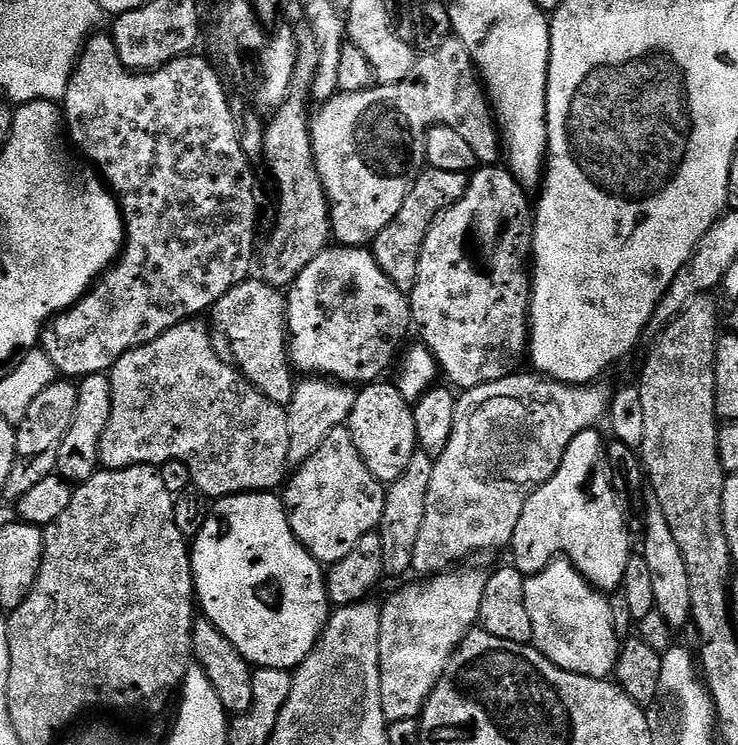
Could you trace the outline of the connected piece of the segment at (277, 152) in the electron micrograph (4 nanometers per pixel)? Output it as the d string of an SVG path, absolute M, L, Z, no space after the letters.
M289 94L285 96L284 100L275 109L276 112L272 116L272 121L267 121L264 130L264 150L262 153L262 160L268 163L268 172L272 175L272 180L276 183L276 221L272 224L272 229L268 232L268 237L263 237L262 243L258 248L258 276L264 283L269 284L272 288L278 288L281 290L287 289L298 278L298 274L302 274L302 270L306 270L306 266L310 266L310 262L314 262L314 258L318 258L318 254L323 252L325 248L330 244L330 202L324 198L324 186L320 182L320 174L316 170L316 158L312 154L314 153L314 141L312 138L312 126L310 123L310 111L308 112L308 104L300 96L295 94Z

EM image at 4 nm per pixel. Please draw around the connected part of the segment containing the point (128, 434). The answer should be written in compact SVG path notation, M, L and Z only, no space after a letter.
M200 318L183 320L181 324L176 324L170 330L166 330L166 334L154 338L154 342L146 342L126 354L122 354L122 358L116 360L116 364L111 368L108 376L112 405L110 406L110 420L106 422L106 430L102 434L100 442L100 468L113 472L139 464L159 466L171 460L177 460L190 470L190 478L195 488L209 498L240 496L244 492L270 492L279 489L286 480L284 468L286 469L288 464L288 443L290 442L290 424L285 405L270 402L270 398L266 398L249 380L241 377L235 364L216 353L216 348L212 345L213 333L210 331L209 325L205 321L204 325L202 321L203 319Z

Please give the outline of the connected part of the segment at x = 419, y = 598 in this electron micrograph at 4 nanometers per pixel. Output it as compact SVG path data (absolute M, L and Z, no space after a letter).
M449 570L441 572L431 578L421 579L420 584L412 584L409 588L404 588L401 592L396 592L388 601L383 601L380 610L380 693L382 694L382 714L384 719L391 722L393 720L416 720L420 711L424 709L424 703L430 698L434 686L442 678L444 667L450 662L450 658L456 653L458 645L464 641L464 636L477 627L480 619L480 606L482 604L482 593L486 590L486 582L489 573L485 572L456 572L460 570Z

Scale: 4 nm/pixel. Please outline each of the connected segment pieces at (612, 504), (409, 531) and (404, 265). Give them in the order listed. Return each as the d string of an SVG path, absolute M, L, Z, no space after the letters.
M587 428L578 434L578 438L566 446L558 470L526 502L522 518L518 518L518 526L514 526L510 545L511 563L525 578L540 572L553 560L563 558L570 561L595 588L605 594L611 594L623 585L626 562L630 562L634 554L634 540L628 535L628 524L624 521L616 491L612 489L606 467L605 437L600 437L598 433L596 428Z
M418 450L414 458L410 458L406 474L387 485L378 531L382 538L384 570L389 577L400 576L411 569L414 542L418 538L418 530L422 528L422 514L426 512L426 490L430 490L430 474L434 474L433 457Z
M425 167L423 171L421 176L419 173L413 179L398 214L394 214L390 224L372 239L370 245L372 257L384 271L386 278L390 278L393 286L405 294L411 293L416 281L416 264L420 260L425 233L442 212L462 199L470 179L466 172L434 170L430 167Z

